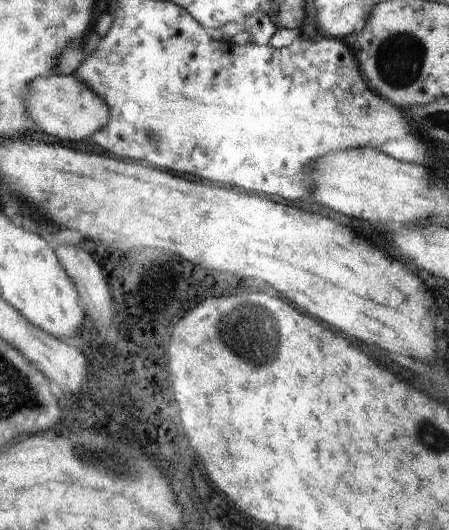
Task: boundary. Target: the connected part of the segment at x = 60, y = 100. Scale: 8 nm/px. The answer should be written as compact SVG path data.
M50 75L36 78L29 84L27 110L38 130L60 140L88 140L96 130L109 121L109 106L84 81L76 75Z

